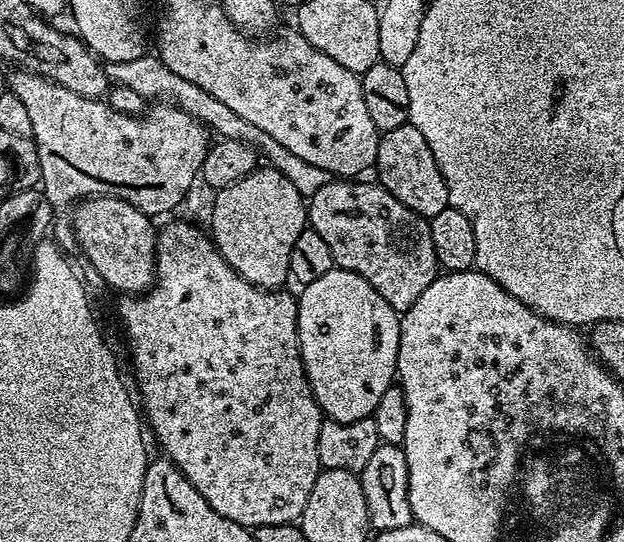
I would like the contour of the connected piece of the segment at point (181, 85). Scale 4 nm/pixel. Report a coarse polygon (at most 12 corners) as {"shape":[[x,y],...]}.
{"shape":[[146,52],[113,62],[110,81],[177,105],[218,137],[239,140],[302,197],[333,180],[263,128]]}

